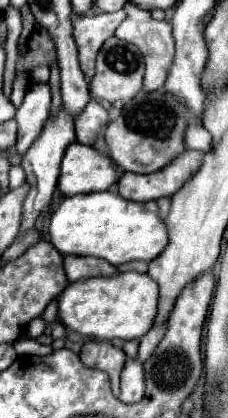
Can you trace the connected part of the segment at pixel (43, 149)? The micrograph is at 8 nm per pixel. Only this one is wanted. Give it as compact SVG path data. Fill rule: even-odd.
M60 107L54 115L50 115L40 131L40 135L36 137L36 141L30 145L30 149L24 153L22 157L22 169L26 173L26 183L30 185L28 189L28 195L24 199L24 213L22 213L22 219L20 219L20 231L18 231L18 237L24 237L26 231L34 229L38 217L44 215L44 211L50 207L52 203L52 195L54 195L54 189L56 189L56 181L58 181L58 173L60 173L60 161L62 161L62 155L64 155L64 149L74 141L74 121L72 117L66 113L64 107Z

